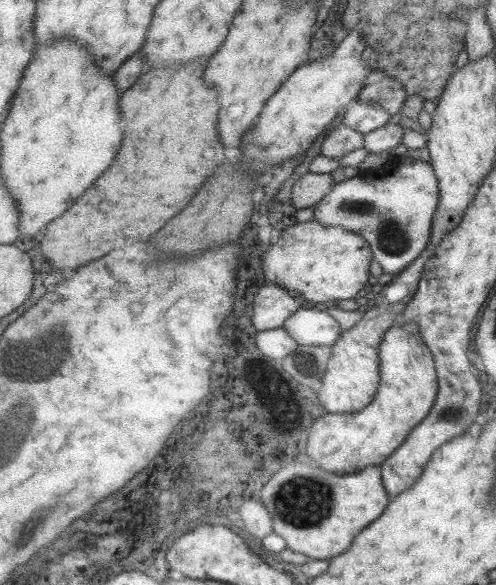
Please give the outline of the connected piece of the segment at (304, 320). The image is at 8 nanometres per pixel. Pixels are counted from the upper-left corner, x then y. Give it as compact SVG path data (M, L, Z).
M306 307L297 309L283 326L299 345L333 346L344 331L340 322L327 310Z

